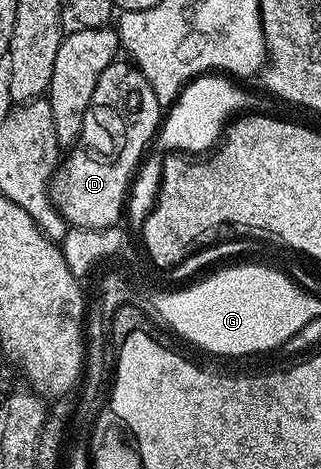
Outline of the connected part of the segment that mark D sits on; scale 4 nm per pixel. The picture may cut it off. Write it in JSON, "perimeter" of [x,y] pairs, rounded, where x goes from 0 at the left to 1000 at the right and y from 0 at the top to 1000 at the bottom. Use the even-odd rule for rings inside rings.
{"perimeter":[[[361,128],[346,132],[315,156],[290,194],[274,237],[265,239],[262,264],[246,294],[218,313],[221,328],[193,339],[156,388],[156,418],[212,484],[252,490],[324,490],[361,480],[389,456],[389,433],[399,405],[424,362],[461,326],[458,309],[474,307],[502,267],[502,228],[477,188],[452,171],[433,143],[405,130]]]}

